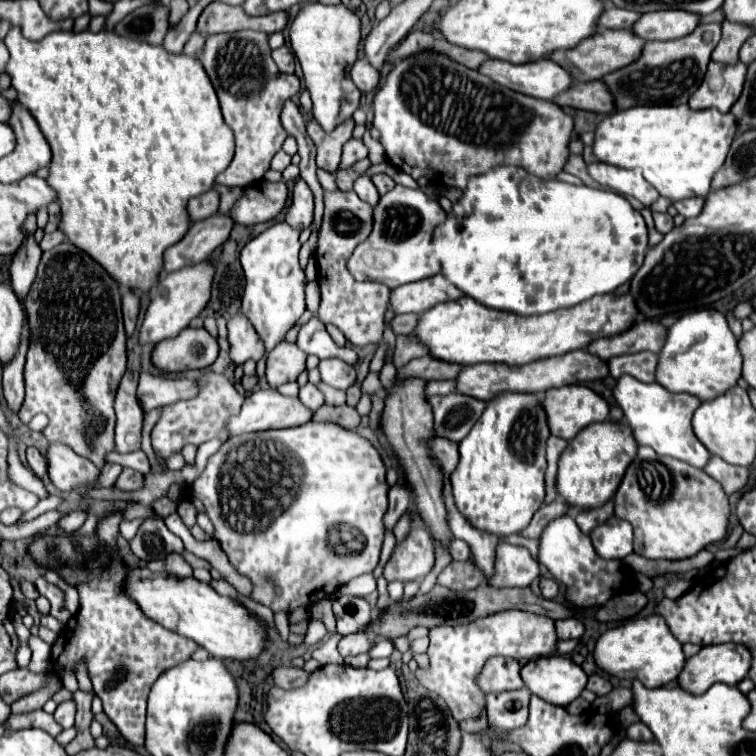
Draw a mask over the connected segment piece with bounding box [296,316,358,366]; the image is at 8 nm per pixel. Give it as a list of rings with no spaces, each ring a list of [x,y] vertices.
[[[314,316],[310,318],[298,332],[298,338],[296,338],[296,344],[300,350],[304,350],[306,354],[314,354],[318,358],[340,358],[348,364],[356,364],[358,362],[358,354],[344,346],[336,346],[334,340],[330,338],[330,334],[326,332],[324,324]]]

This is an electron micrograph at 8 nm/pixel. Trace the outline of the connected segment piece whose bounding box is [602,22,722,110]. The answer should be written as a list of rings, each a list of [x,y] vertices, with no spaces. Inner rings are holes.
[[[712,22],[712,24],[702,24],[698,26],[692,34],[668,42],[648,42],[642,56],[626,66],[620,68],[602,80],[614,94],[614,102],[618,110],[624,108],[634,108],[634,106],[658,106],[658,104],[684,104],[688,98],[698,90],[702,84],[702,76],[708,68],[710,54],[716,48],[716,44],[722,38],[722,26]]]

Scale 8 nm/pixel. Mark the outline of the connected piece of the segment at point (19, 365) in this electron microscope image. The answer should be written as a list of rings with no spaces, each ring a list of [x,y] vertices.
[[[24,328],[22,338],[20,338],[20,346],[18,346],[18,354],[4,364],[4,380],[2,380],[2,392],[4,398],[8,402],[10,410],[20,410],[22,400],[24,400],[24,360],[26,360],[26,352],[28,352],[28,342],[30,342],[30,332]]]

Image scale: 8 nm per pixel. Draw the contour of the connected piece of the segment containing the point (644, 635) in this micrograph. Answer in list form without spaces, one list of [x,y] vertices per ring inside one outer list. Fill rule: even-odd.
[[[654,614],[648,618],[630,620],[622,626],[604,632],[596,642],[594,658],[602,670],[618,678],[638,678],[646,688],[660,688],[670,684],[678,678],[680,670],[686,664],[682,644],[676,640],[676,636],[672,636],[668,626],[664,624],[664,618]]]

